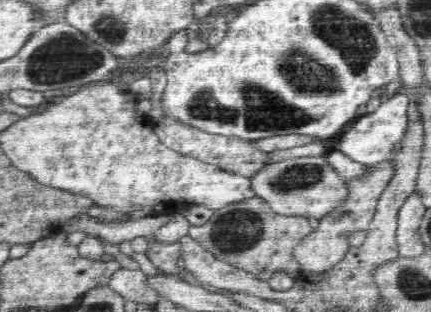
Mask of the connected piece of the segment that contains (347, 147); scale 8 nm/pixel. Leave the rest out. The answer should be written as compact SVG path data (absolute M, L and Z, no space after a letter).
M397 92L393 98L380 104L379 108L371 114L359 116L351 129L336 140L335 148L345 156L361 164L374 165L382 160L392 160L392 150L399 144L407 130L409 97L405 92Z

